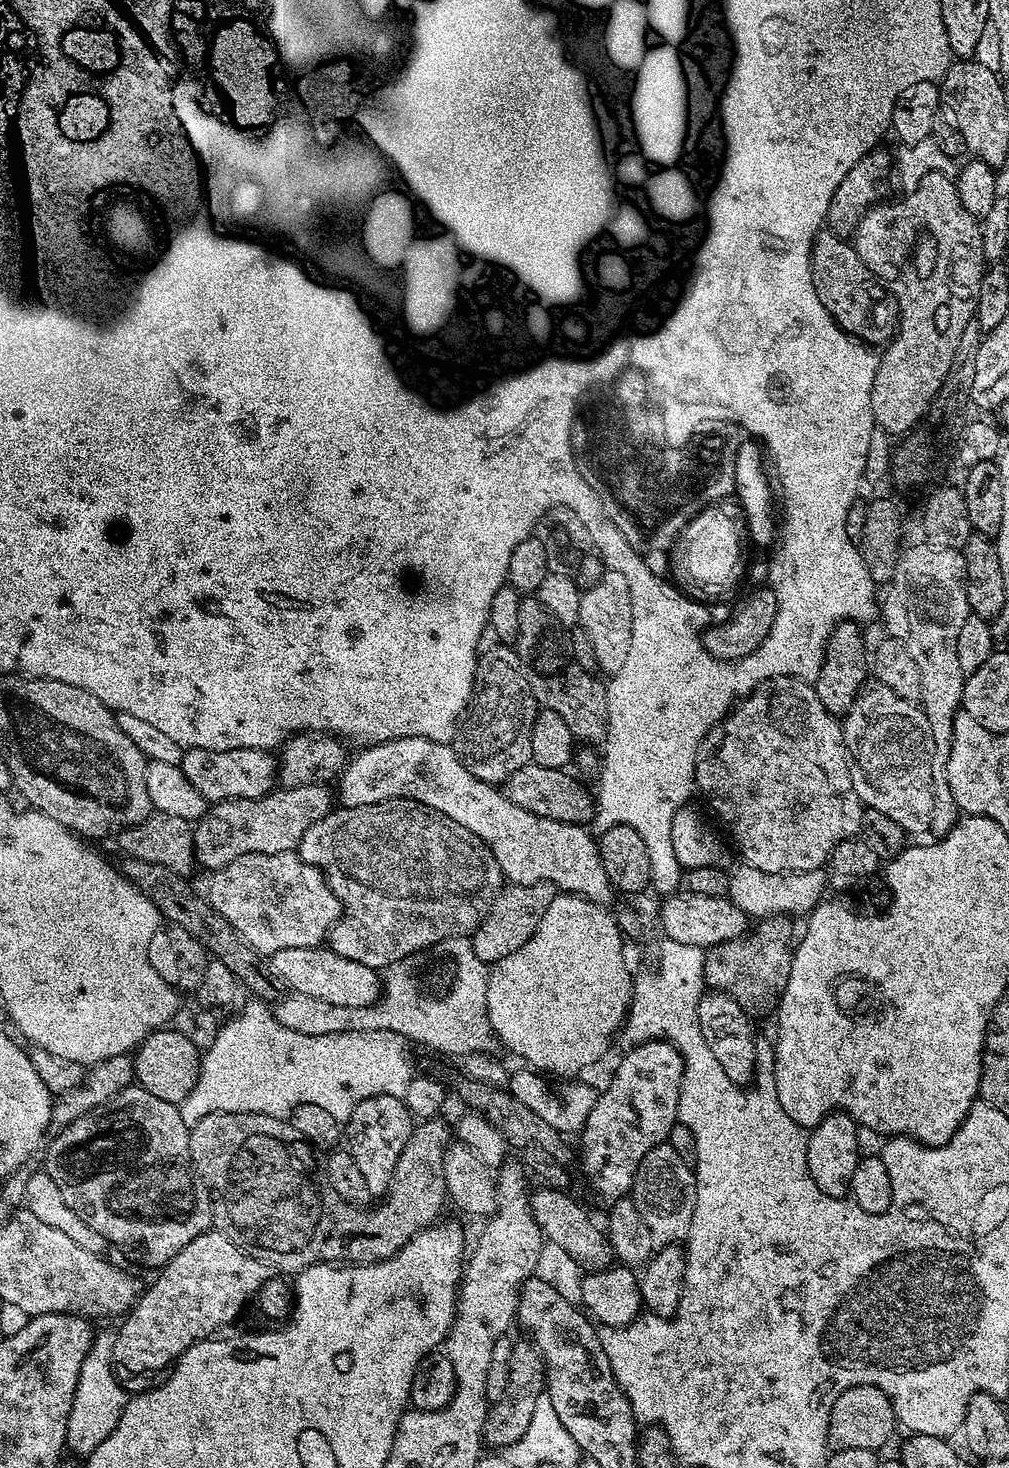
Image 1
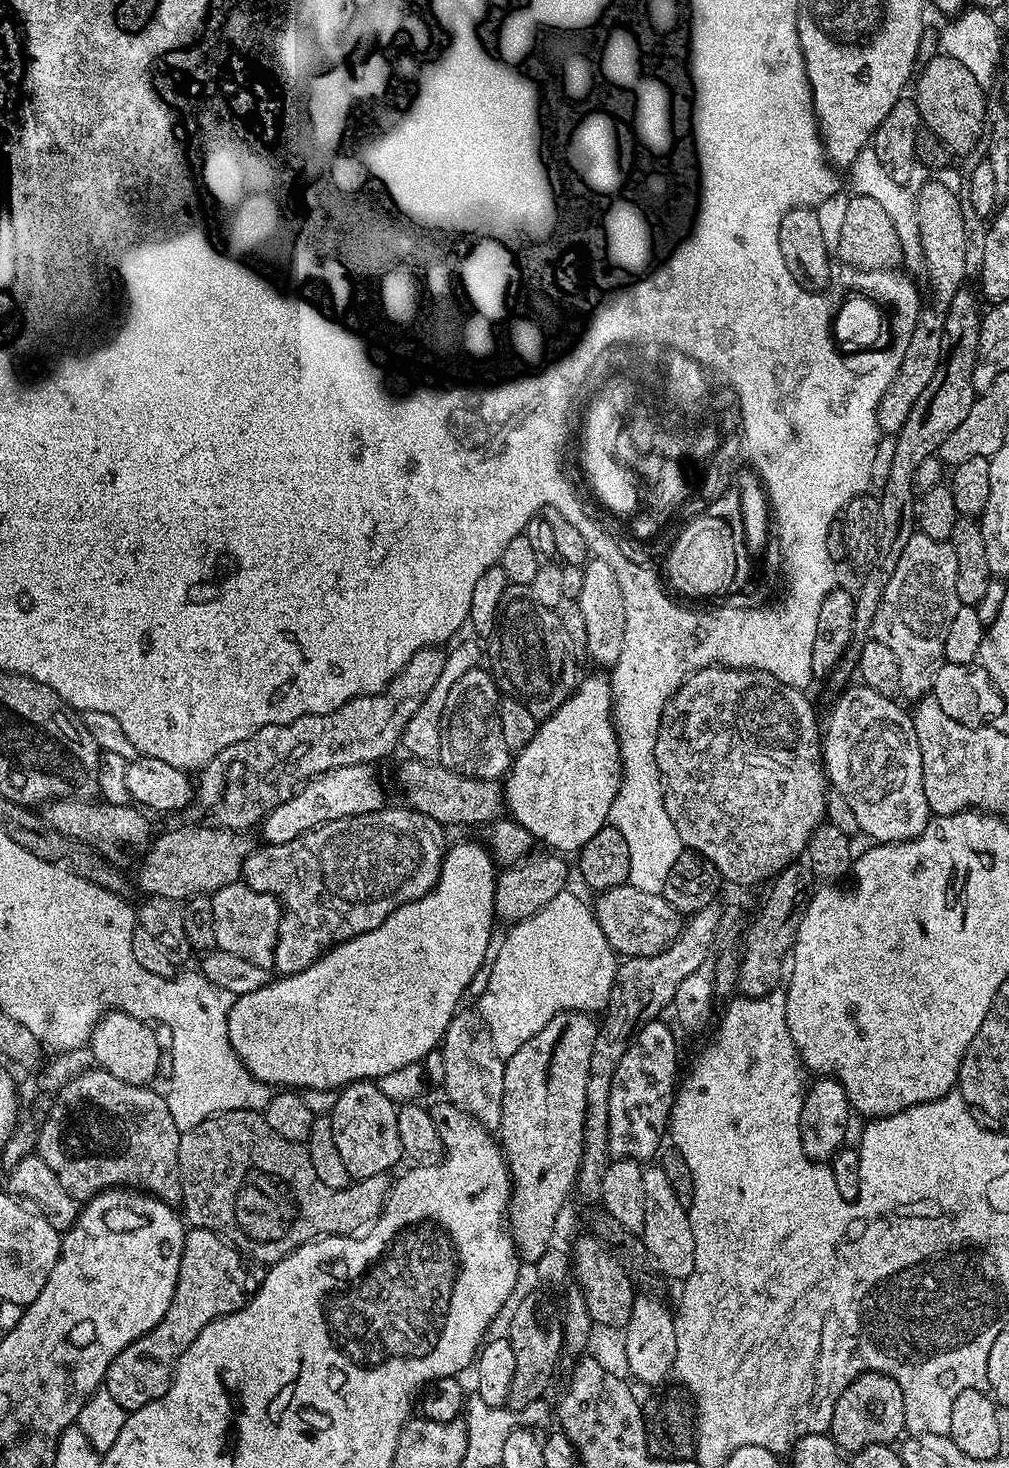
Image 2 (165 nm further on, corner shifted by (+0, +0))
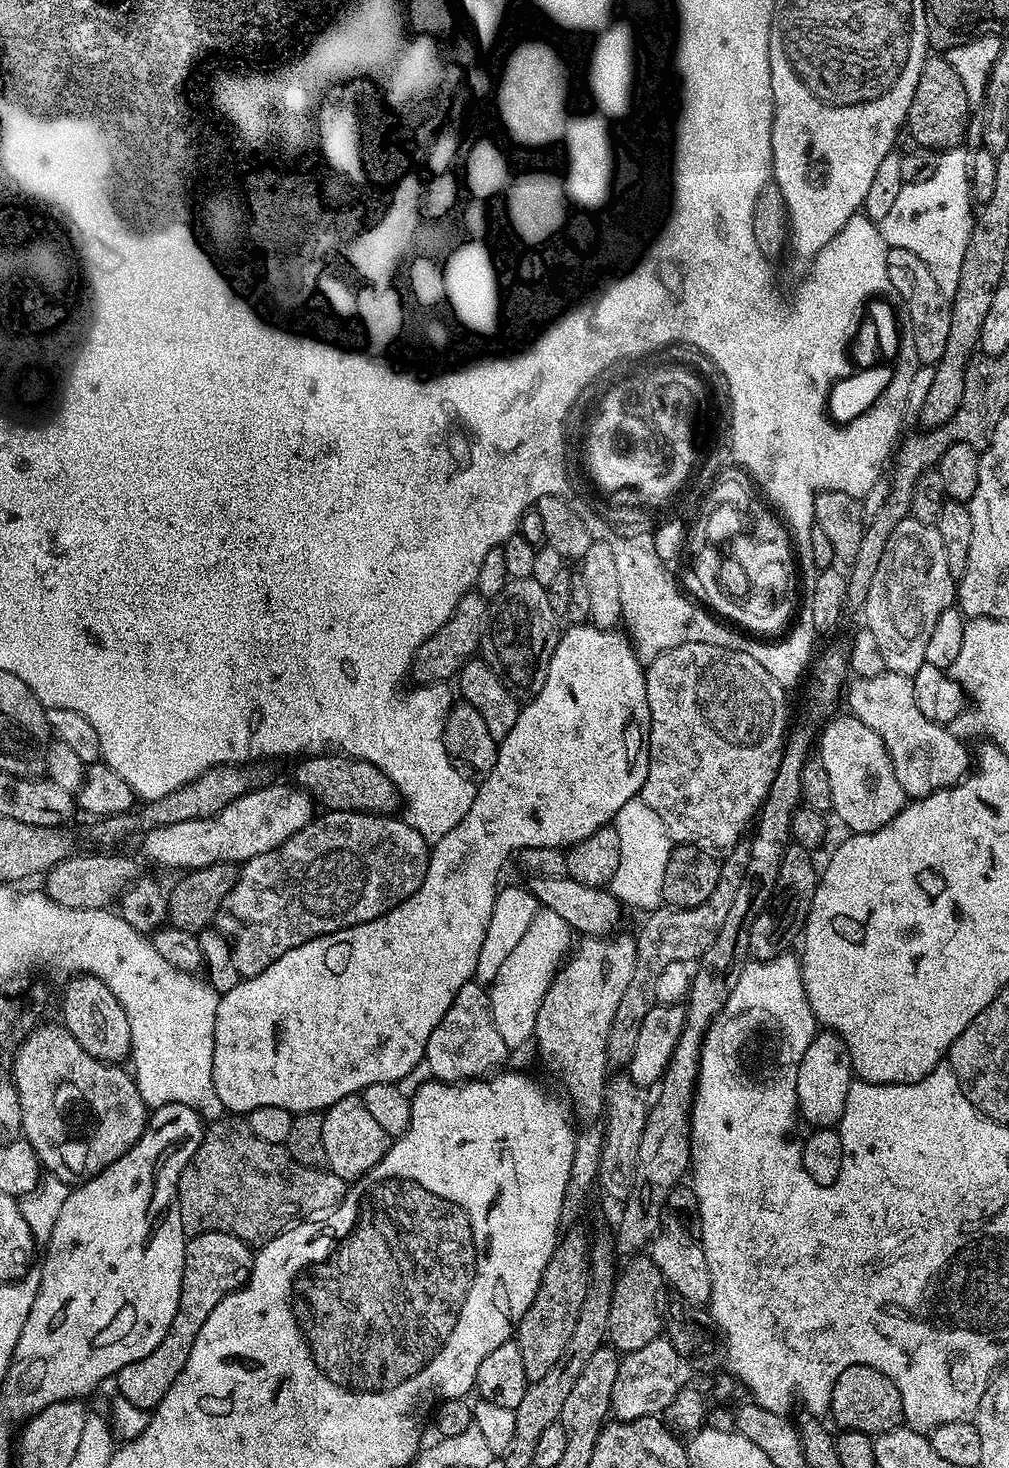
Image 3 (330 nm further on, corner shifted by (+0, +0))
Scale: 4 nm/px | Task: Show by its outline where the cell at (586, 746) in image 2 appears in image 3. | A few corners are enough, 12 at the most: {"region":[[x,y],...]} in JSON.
{"region":[[561,635],[422,886],[221,995],[224,1110],[423,1060],[526,848],[648,773],[645,669]]}

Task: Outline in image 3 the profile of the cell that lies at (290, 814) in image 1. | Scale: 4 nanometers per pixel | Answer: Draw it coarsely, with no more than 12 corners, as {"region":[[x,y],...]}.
{"region":[[128,856],[58,862],[43,891],[71,908],[108,908],[137,879]]}

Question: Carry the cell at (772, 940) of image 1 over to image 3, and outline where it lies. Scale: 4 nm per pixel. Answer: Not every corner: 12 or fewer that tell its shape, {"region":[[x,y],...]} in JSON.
{"region":[[788,845],[771,907],[750,926],[750,956],[769,960],[801,935],[816,893],[813,853]]}

